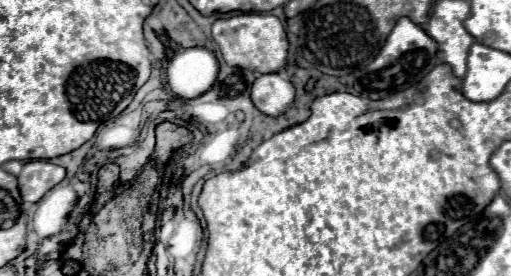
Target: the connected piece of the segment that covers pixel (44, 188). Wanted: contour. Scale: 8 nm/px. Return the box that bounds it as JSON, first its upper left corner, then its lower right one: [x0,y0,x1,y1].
[18,160,66,202]

